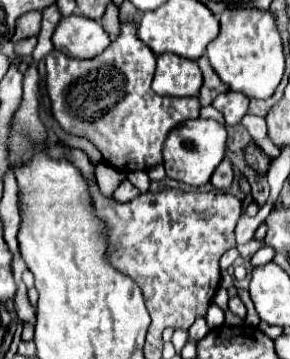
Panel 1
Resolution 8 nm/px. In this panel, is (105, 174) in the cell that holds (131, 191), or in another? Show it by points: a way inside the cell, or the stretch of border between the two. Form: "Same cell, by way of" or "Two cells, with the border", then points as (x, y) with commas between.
Two cells, with the border (112, 197), (112, 195), (115, 193), (115, 190), (117, 190), (117, 188), (121, 185), (121, 182), (127, 179)

